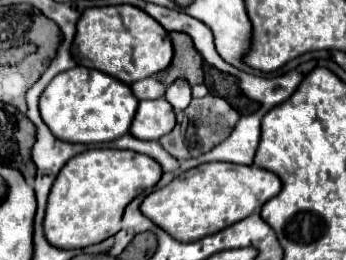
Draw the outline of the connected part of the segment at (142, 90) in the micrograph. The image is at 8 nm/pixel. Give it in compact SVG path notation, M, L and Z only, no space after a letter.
M153 77L133 83L131 91L133 91L133 95L139 101L143 101L143 99L161 99L165 95L165 87L157 79L153 79Z

